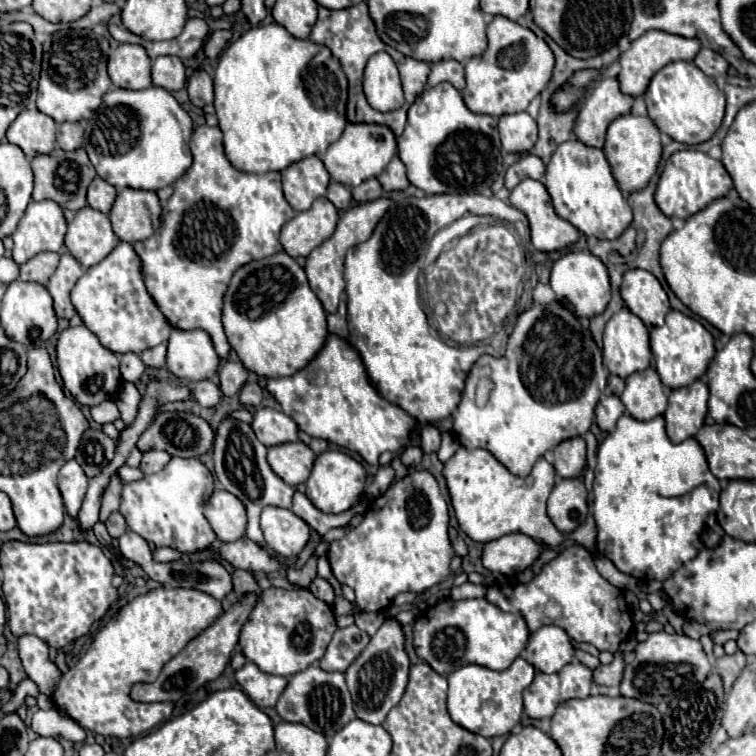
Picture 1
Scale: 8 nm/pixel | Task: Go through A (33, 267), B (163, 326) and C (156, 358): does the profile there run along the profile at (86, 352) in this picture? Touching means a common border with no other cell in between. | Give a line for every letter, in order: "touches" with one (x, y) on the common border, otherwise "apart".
A: apart
B: touches (99, 339)
C: apart

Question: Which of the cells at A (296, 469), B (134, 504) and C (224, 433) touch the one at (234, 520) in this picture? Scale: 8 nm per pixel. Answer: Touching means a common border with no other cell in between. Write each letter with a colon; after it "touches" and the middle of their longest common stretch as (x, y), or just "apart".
A: apart
B: touches (207, 518)
C: touches (241, 502)

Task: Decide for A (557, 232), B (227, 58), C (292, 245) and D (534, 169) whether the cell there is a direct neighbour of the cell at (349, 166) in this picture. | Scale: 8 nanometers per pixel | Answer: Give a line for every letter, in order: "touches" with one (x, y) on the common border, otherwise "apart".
A: apart
B: touches (335, 140)
C: apart
D: apart

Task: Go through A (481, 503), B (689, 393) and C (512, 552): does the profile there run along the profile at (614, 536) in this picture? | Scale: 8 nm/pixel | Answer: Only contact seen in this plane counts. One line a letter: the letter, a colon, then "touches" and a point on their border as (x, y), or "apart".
A: touches (597, 530)
B: touches (669, 437)
C: apart

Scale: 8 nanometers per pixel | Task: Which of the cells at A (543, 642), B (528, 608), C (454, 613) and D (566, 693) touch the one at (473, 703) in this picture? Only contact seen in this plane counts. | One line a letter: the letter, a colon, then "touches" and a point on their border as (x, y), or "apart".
A: touches (528, 662)
B: apart
C: touches (483, 666)
D: touches (523, 691)

